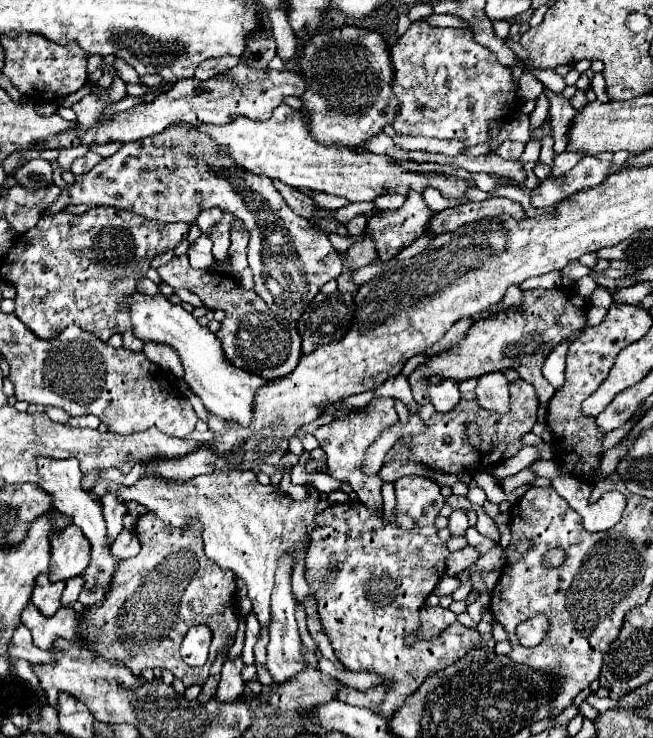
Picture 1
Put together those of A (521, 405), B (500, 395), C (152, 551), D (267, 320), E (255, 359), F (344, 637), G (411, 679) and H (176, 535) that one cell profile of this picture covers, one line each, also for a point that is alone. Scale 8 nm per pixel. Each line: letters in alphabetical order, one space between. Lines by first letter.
A
B
C H
D E
F G

